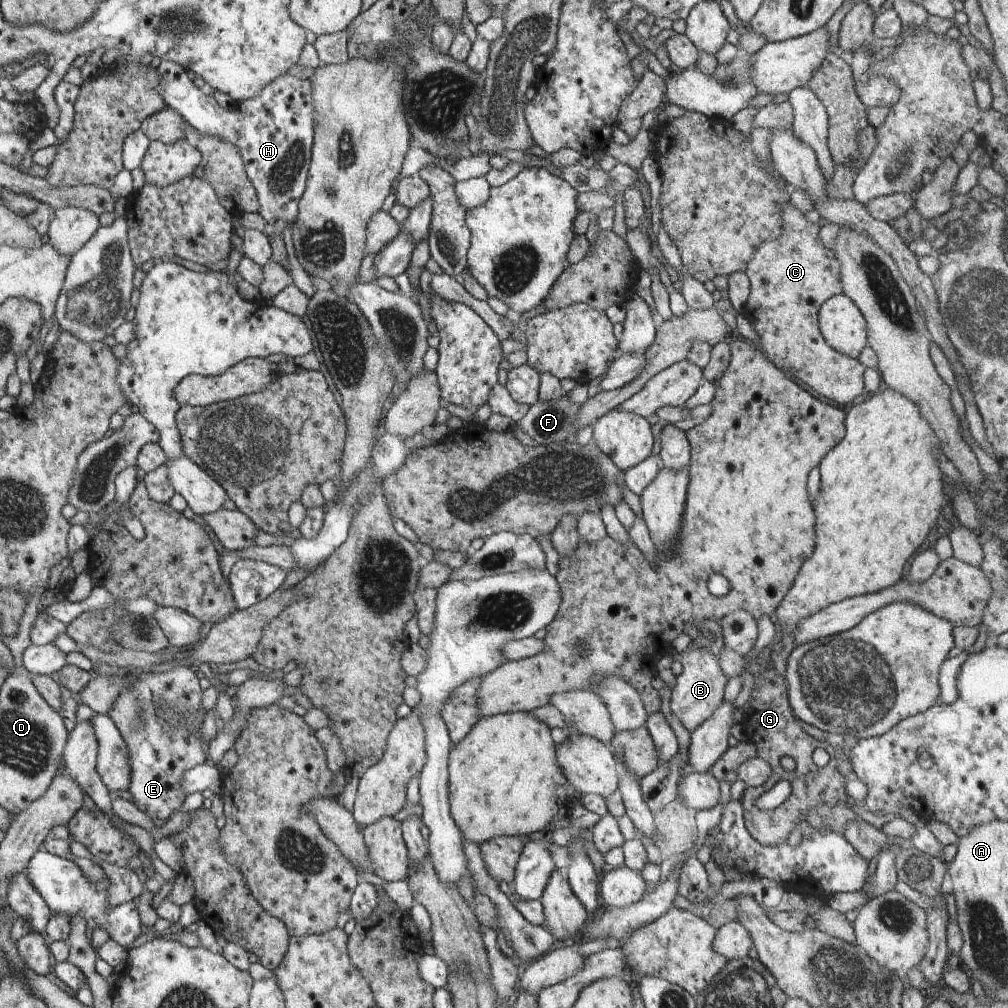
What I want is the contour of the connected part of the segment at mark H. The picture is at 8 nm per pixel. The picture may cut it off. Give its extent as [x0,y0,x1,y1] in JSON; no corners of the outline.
[157,60,313,236]

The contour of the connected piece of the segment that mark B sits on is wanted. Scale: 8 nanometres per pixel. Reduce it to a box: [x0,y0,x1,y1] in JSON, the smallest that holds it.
[669,648,726,733]

